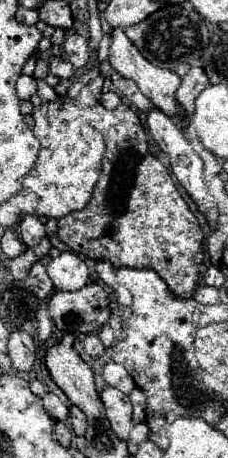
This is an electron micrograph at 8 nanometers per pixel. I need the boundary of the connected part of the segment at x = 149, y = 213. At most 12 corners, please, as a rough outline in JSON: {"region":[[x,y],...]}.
{"region":[[127,103],[83,109],[107,153],[59,221],[75,253],[199,289],[205,235],[173,175],[137,145]]}

